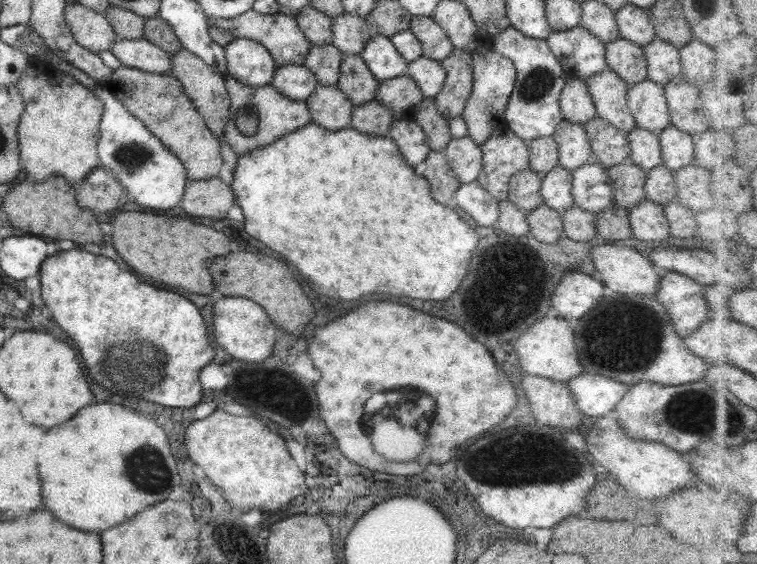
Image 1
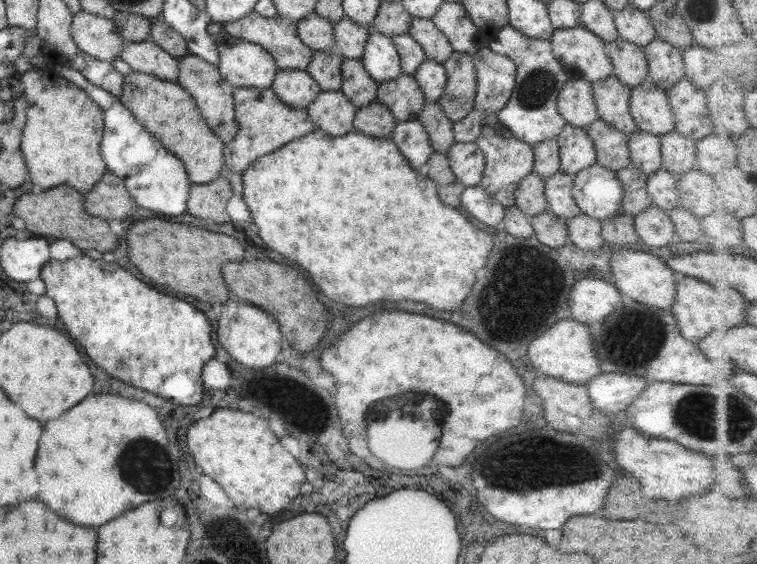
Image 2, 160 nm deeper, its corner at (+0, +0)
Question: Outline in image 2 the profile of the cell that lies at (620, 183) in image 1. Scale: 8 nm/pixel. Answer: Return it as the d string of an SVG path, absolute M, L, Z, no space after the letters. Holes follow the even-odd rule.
M632 165L617 169L616 177L622 184L623 196L620 211L624 214L637 215L652 206L652 200L646 191L648 175L636 170Z

